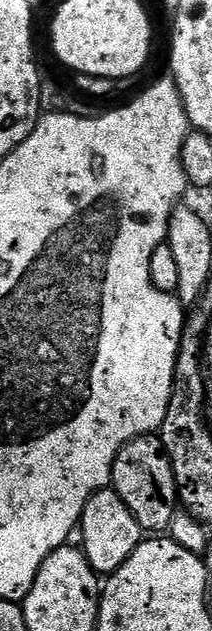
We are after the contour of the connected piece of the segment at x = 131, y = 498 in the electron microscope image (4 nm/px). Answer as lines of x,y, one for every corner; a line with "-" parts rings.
147,434
130,440
118,451
110,475
112,491
132,510
132,518
142,527
143,533
162,534
169,529
179,511
178,487
170,456
157,435

